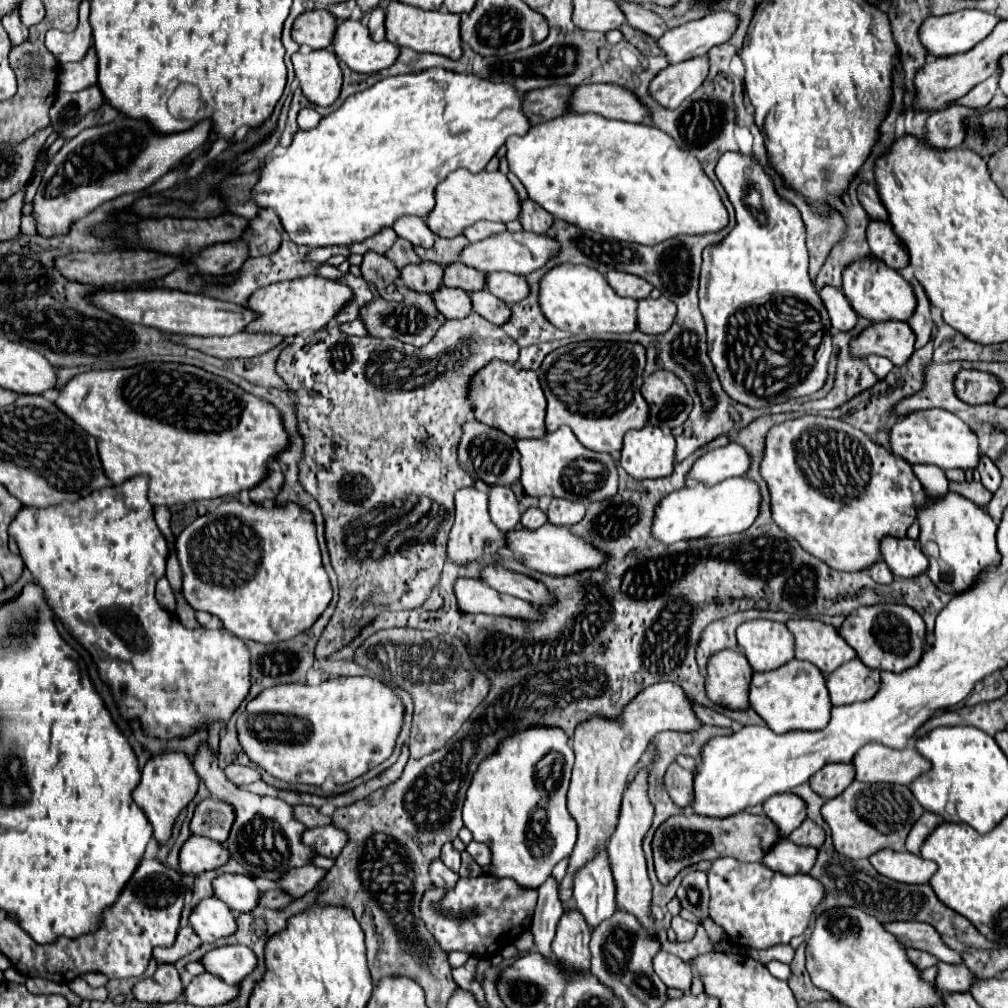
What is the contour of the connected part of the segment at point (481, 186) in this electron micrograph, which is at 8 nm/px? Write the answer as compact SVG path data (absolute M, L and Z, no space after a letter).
M455 170L435 188L435 208L423 218L435 236L453 238L459 236L463 228L475 224L477 220L495 220L509 222L519 214L519 198L505 174L497 172L477 172Z

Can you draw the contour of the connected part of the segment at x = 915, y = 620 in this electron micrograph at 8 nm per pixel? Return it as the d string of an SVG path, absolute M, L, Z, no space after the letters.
M877 604L877 606L863 606L843 622L839 634L845 642L857 650L857 656L869 666L877 670L889 672L905 672L919 664L925 652L925 624L919 612L907 608L903 604Z

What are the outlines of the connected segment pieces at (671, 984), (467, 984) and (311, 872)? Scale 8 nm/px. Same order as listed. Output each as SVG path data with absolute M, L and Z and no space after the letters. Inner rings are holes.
M661 950L653 958L653 968L655 968L655 974L665 982L667 988L679 988L683 992L689 992L693 970L687 962Z
M469 958L465 966L453 968L453 978L455 978L455 982L457 982L457 984L461 984L463 988L475 990L475 992L477 992L475 996L479 998L479 1002L481 1002L483 1006L487 1006L487 1004L485 1004L485 996L483 996L483 988L481 988L481 986L479 986L479 982L475 980L475 966L477 966L477 962L479 962L479 960Z
M313 864L301 866L301 868L293 868L289 872L285 872L279 880L277 886L287 892L289 896L303 896L305 892L309 892L321 878L323 878L321 868L315 868Z

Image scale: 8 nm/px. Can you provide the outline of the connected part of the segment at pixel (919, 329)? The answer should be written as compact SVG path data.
M911 280L911 286L913 286L913 292L917 296L917 308L915 308L913 316L907 322L909 322L911 330L917 336L915 348L919 350L919 348L923 348L931 340L935 324L933 324L933 318L931 318L931 312L929 312L929 300L927 300L927 294L925 294L923 286L917 280Z

